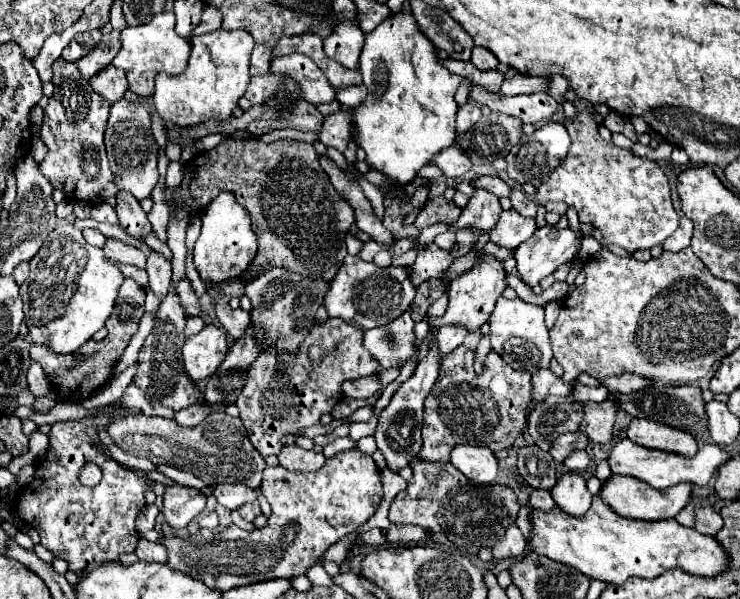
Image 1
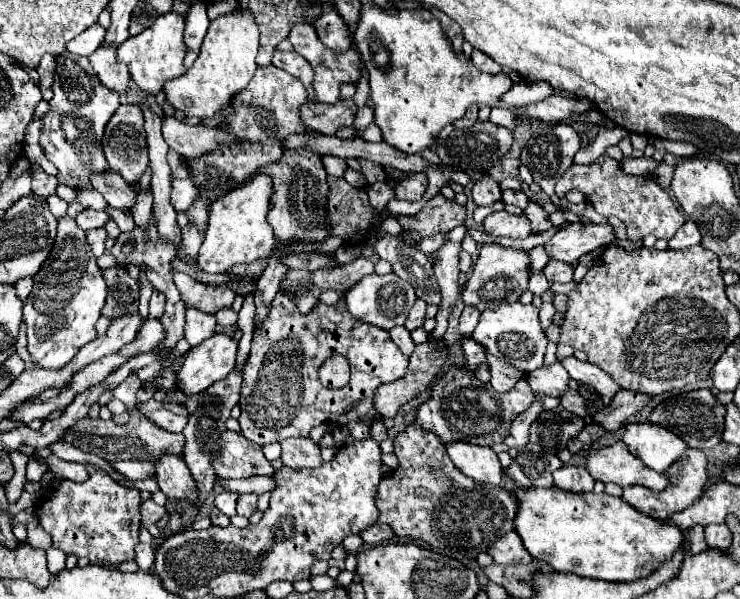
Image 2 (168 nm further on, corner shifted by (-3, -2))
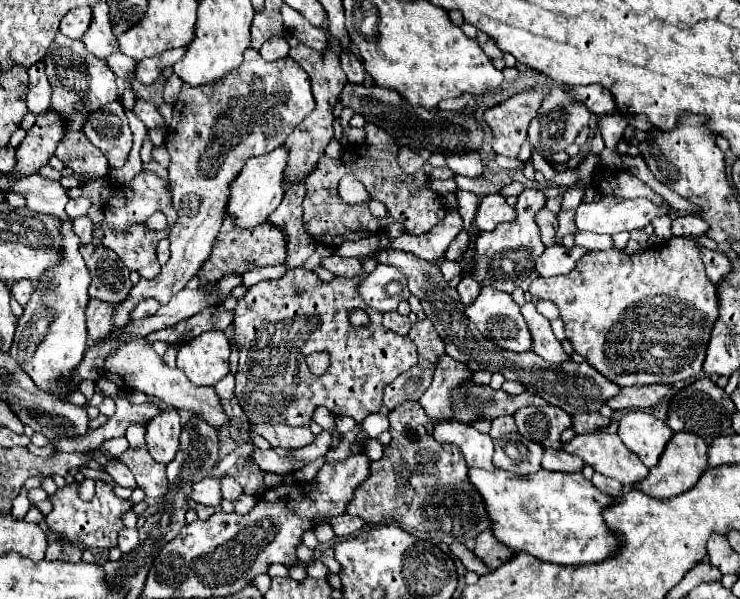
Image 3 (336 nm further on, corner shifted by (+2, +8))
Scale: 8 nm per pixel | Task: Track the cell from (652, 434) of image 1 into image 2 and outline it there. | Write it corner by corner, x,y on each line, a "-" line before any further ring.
629,423
623,441
633,455
655,471
667,471
687,449
683,439
655,423

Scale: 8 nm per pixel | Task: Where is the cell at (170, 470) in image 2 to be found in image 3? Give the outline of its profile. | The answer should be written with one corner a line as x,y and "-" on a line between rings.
168,409
158,413
158,417
152,417
146,425
146,445
150,455
168,465
176,451
178,451
178,439
180,439
180,415
176,409

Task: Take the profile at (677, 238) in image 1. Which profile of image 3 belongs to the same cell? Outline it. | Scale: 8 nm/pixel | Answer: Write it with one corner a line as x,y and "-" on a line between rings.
680,215
672,221
672,233
676,237
688,237
688,235
706,235
708,225
700,215

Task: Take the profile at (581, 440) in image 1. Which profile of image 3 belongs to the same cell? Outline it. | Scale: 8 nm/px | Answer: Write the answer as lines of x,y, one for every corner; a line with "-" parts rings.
580,413
572,417
572,427
576,433
594,433
596,429
604,429
610,425
608,417
602,417
600,413

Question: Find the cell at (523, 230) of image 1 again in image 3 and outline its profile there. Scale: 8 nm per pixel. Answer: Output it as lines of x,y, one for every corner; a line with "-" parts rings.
486,195
482,197
476,213
476,227
480,231
492,231
500,223
514,221
516,211
506,203
502,195

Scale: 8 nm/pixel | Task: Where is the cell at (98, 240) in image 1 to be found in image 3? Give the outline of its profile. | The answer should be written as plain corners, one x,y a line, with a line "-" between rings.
78,217
72,221
74,233
80,237
80,243
86,245
92,241
92,221
88,217

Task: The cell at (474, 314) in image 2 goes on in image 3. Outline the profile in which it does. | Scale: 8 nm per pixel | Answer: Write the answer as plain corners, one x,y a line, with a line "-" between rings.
472,275
462,277
462,281
460,281
460,285
456,289
458,289
460,299
462,299
464,305
470,305
478,297
478,293
480,293
480,285
478,285
478,281
474,281

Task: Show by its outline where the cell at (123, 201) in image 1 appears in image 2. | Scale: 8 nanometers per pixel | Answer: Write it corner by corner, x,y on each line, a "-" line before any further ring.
109,171
105,175
93,175
93,187
101,191
109,207
131,215
131,209
137,203
137,193
115,171

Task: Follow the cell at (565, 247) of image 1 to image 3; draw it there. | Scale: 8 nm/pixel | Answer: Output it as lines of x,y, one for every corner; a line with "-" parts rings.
604,197
590,205
580,205
576,209
576,227
580,231
594,233
620,233
644,229
658,213
670,213
670,203
654,205
654,201
646,199
620,199
620,197

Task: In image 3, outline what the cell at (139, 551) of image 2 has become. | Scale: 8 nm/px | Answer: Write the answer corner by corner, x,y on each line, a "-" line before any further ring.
124,527
124,529
118,531
118,549
120,549
122,553
132,551
136,545
138,545
138,531
136,531
136,529

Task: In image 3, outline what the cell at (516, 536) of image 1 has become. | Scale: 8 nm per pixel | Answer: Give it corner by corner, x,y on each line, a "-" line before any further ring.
486,531
486,533
480,533
476,537
476,547
474,547
474,553
476,557
490,569
496,569
500,567
502,563
508,561
508,557
512,557
512,549
502,545
500,541
494,541
492,533

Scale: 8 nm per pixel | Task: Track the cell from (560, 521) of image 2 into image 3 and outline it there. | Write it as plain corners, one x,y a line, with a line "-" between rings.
468,469
470,483
486,501
486,513
492,523
492,535
514,551
526,551
532,557
558,565
598,563
614,555
620,541
608,531
602,509
614,499
600,493
582,473
538,471
532,475
516,475
494,469

